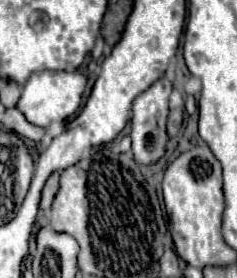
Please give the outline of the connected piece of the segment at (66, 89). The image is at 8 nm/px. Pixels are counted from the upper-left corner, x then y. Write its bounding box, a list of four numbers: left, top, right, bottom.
[17,71,87,127]

